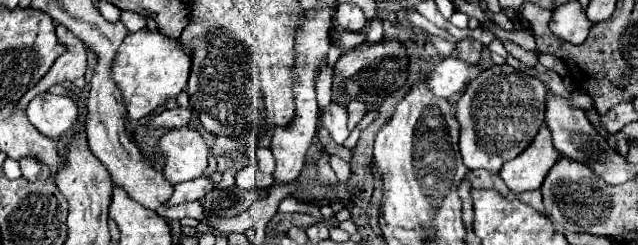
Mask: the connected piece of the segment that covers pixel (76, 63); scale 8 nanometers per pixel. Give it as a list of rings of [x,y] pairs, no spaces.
[[[56,25],[56,35],[58,35],[58,41],[66,47],[66,51],[54,61],[50,71],[30,91],[26,91],[22,95],[22,99],[16,105],[20,111],[24,111],[34,97],[42,95],[50,87],[54,87],[54,85],[70,85],[74,79],[78,79],[78,77],[82,77],[86,73],[86,49],[84,49],[84,43],[72,31],[68,31],[62,25]]]

